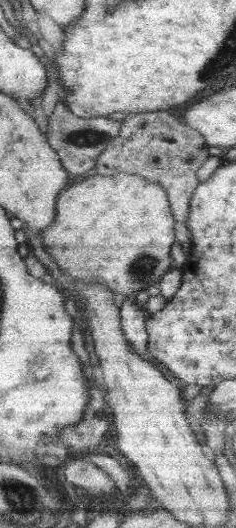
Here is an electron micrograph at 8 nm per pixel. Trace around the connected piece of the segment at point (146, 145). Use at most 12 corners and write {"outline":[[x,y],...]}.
{"outline":[[164,109],[131,113],[93,172],[167,189],[186,222],[210,145]]}

